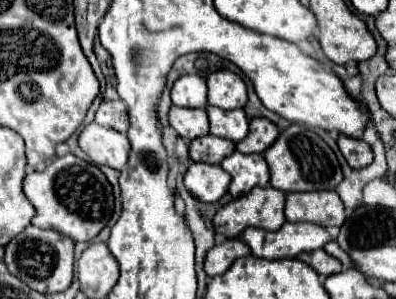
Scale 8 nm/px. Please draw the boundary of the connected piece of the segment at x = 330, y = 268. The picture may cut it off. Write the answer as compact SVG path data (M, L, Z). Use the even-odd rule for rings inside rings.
M324 250L304 252L304 254L300 254L300 256L298 256L298 260L306 262L308 266L312 266L312 268L322 276L322 278L328 278L330 274L338 274L338 272L342 270L342 264L340 264L334 256L326 254Z

